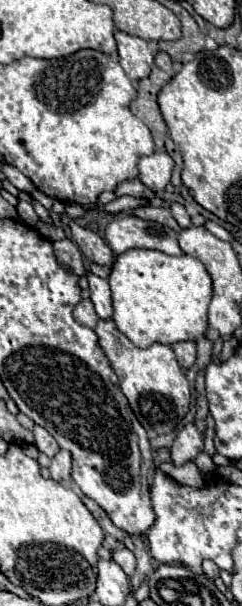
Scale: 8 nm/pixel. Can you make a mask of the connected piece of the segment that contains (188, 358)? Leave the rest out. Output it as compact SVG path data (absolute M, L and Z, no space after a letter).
M181 341L171 345L171 349L177 355L177 361L183 369L191 369L195 363L195 341Z

